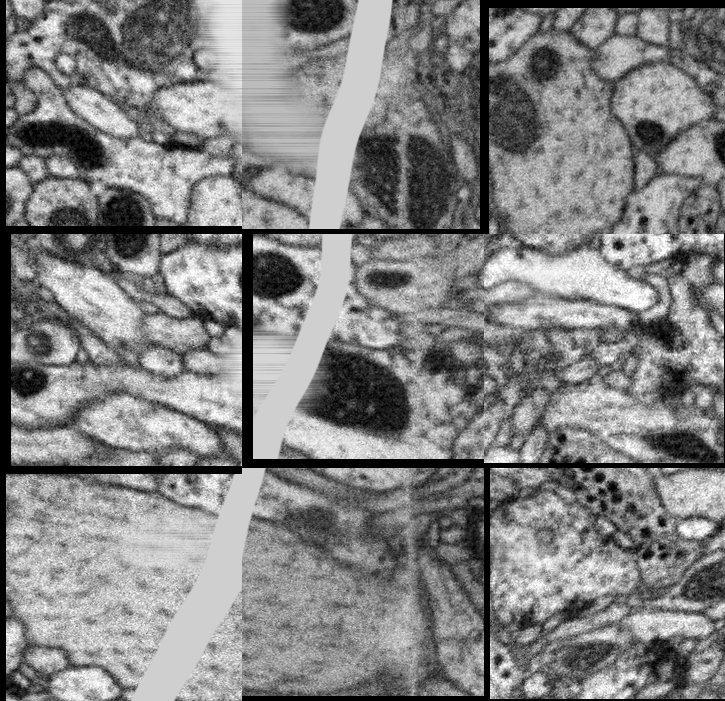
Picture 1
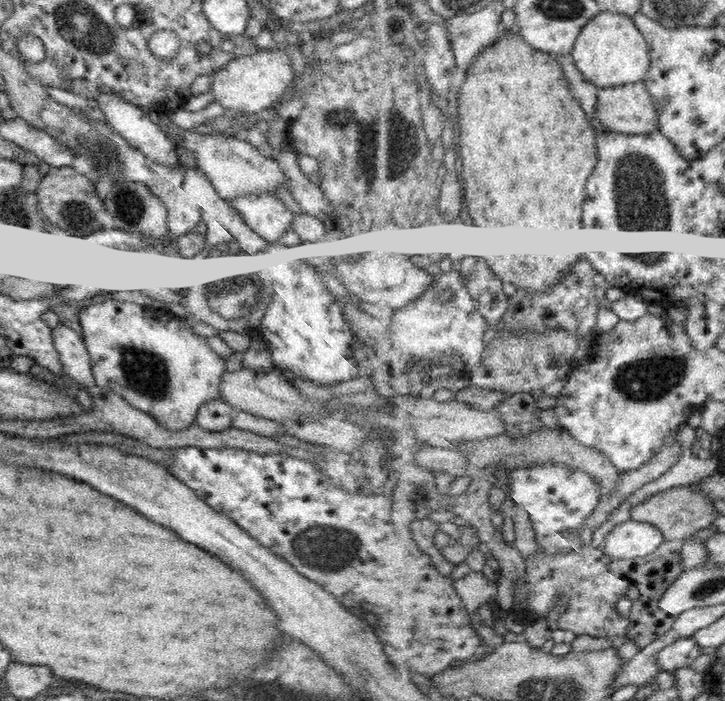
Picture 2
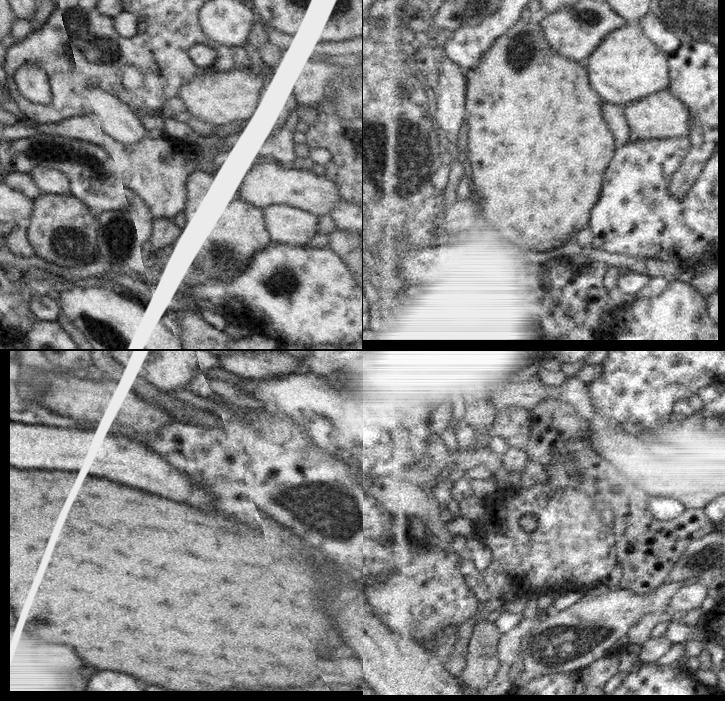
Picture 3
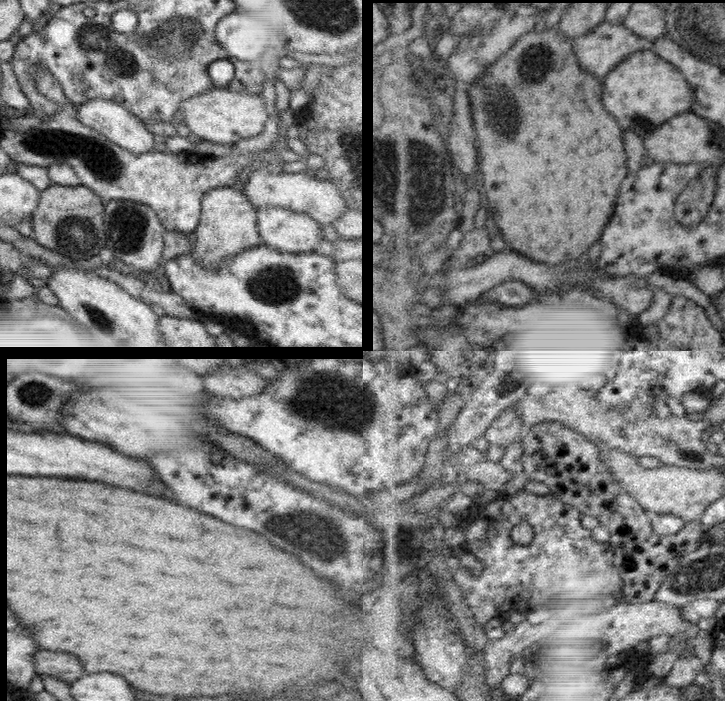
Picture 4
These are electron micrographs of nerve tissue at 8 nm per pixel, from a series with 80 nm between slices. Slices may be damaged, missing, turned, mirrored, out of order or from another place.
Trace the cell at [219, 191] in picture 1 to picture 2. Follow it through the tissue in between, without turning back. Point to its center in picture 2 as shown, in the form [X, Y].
[235, 286]

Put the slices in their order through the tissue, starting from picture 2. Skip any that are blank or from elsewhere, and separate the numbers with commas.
2, 3, 4, 1

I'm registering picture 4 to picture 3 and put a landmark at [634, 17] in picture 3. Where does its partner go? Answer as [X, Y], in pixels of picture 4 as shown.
[647, 38]

